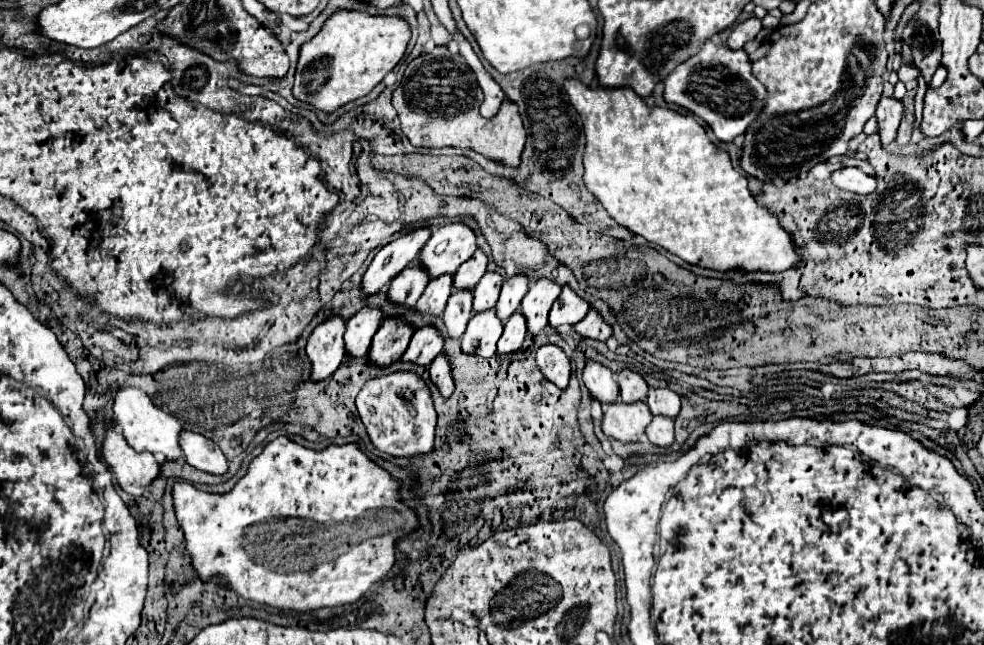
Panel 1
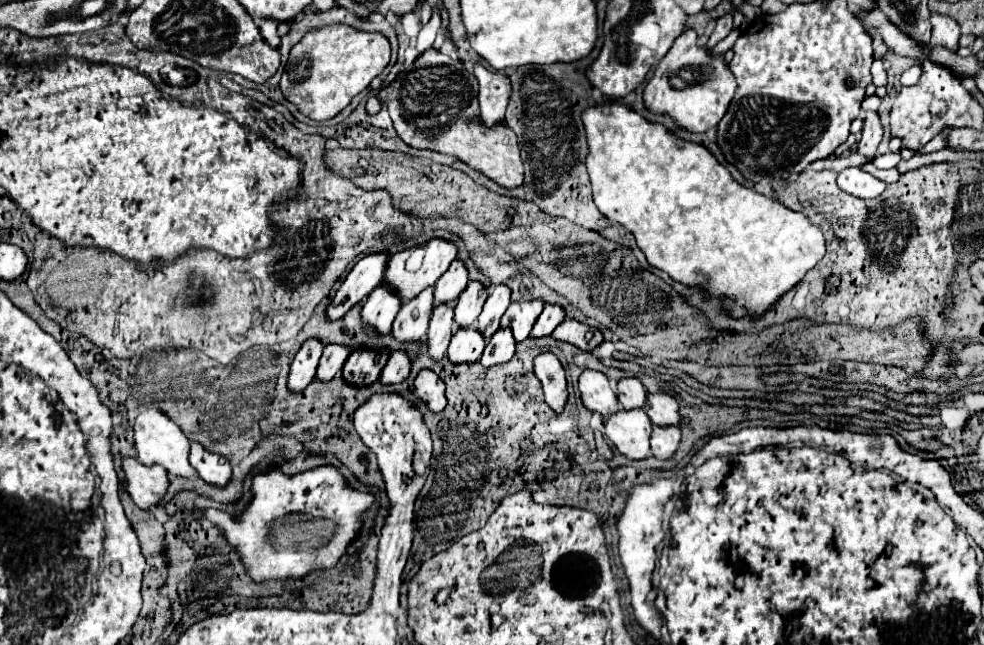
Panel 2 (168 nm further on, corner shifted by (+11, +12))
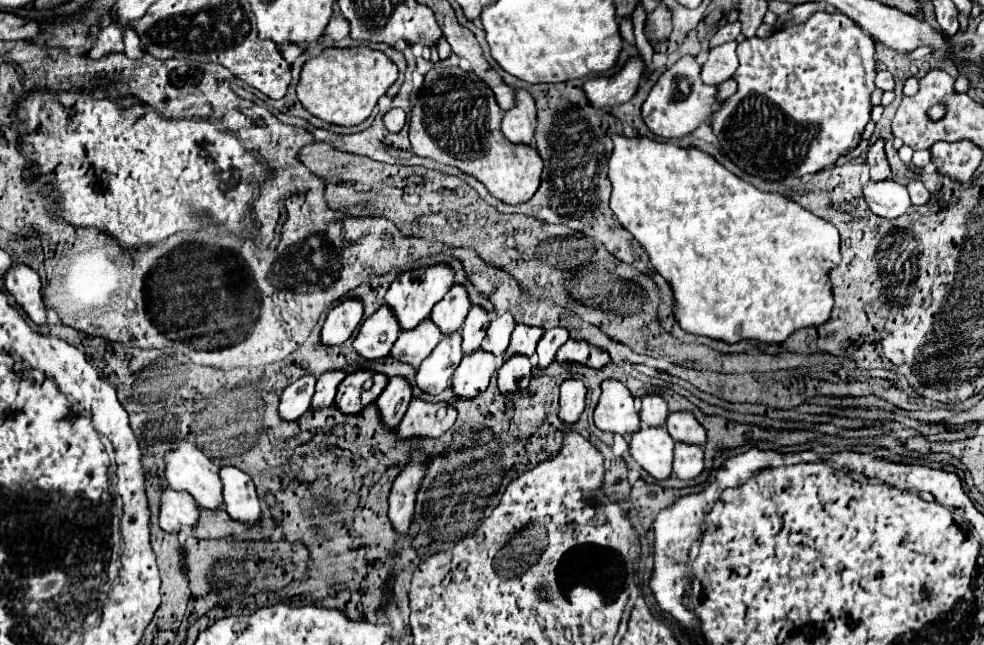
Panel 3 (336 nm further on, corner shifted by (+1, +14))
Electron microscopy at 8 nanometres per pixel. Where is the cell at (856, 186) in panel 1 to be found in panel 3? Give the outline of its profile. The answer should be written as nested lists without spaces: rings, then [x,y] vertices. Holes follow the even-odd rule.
[[[870,181],[864,187],[864,197],[870,211],[884,219],[898,219],[912,205],[908,191],[896,181]]]

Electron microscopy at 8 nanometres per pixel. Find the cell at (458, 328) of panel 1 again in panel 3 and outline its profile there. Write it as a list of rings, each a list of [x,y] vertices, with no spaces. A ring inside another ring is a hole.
[[[452,333],[452,337],[442,337],[436,349],[422,361],[416,373],[416,385],[430,395],[442,393],[446,387],[450,387],[450,377],[460,359],[460,333]]]

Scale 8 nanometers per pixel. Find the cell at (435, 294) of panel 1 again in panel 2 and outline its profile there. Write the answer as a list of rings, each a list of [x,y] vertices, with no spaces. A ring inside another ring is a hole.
[[[426,287],[414,299],[408,299],[394,319],[392,335],[398,341],[426,339],[432,305],[434,305],[434,287]]]

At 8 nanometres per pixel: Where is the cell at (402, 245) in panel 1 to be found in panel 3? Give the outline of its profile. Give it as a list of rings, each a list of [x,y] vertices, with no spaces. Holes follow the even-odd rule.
[[[346,299],[340,305],[332,307],[324,327],[320,331],[320,343],[326,347],[342,345],[356,329],[362,319],[362,301],[360,299]]]

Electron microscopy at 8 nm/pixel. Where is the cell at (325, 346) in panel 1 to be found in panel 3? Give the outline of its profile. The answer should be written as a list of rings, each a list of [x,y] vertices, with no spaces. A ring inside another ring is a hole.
[[[300,377],[290,387],[284,389],[284,393],[280,397],[280,405],[278,405],[280,419],[296,421],[308,411],[314,383],[316,383],[314,377]]]

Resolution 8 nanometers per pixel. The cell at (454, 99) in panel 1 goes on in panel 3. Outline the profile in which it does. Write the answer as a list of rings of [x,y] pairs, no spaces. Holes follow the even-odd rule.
[[[446,71],[438,77],[424,79],[418,103],[412,109],[410,143],[420,157],[430,157],[442,165],[458,167],[462,173],[478,179],[492,197],[518,205],[534,197],[540,187],[544,163],[536,149],[512,145],[500,129],[502,109],[494,93],[476,77],[476,73]]]

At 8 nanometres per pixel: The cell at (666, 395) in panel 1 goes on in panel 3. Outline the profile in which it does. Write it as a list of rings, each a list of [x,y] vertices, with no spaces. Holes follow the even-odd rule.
[[[688,411],[670,413],[668,421],[666,421],[666,429],[668,429],[670,437],[678,443],[688,443],[688,445],[698,445],[698,447],[706,445],[704,427]]]

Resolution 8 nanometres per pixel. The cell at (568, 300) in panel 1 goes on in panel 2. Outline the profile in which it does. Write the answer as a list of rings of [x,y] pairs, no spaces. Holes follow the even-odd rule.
[[[546,303],[544,311],[540,313],[538,321],[534,323],[532,329],[532,337],[544,337],[550,335],[554,331],[554,327],[558,323],[562,323],[562,319],[566,319],[566,313],[562,311],[562,307],[558,307],[556,303]]]

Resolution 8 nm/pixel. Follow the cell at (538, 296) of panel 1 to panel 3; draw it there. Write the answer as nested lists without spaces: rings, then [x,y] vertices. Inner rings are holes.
[[[516,325],[512,331],[510,345],[504,353],[504,361],[508,361],[514,355],[526,355],[532,357],[536,353],[536,343],[540,341],[544,329],[542,327],[526,327],[526,325]]]

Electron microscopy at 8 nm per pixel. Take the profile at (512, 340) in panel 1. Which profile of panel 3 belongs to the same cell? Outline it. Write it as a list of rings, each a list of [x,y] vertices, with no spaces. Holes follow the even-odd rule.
[[[512,357],[508,359],[498,371],[498,389],[504,397],[528,389],[532,377],[532,365],[526,357]]]

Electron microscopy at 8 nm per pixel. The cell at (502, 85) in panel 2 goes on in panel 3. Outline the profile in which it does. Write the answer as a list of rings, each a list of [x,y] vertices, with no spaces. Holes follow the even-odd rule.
[[[516,91],[516,107],[504,113],[502,133],[514,145],[532,145],[536,133],[538,109],[528,91]]]

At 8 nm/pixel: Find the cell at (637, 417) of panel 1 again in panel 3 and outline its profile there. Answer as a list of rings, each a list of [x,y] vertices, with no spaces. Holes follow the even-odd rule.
[[[640,429],[630,439],[630,455],[636,463],[648,471],[656,481],[664,481],[672,475],[674,441],[666,429]]]

